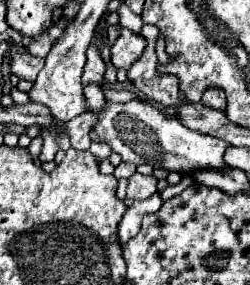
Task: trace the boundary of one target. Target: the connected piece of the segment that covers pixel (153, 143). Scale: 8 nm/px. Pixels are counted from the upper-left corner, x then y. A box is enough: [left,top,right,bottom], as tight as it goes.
[90,101,226,175]

